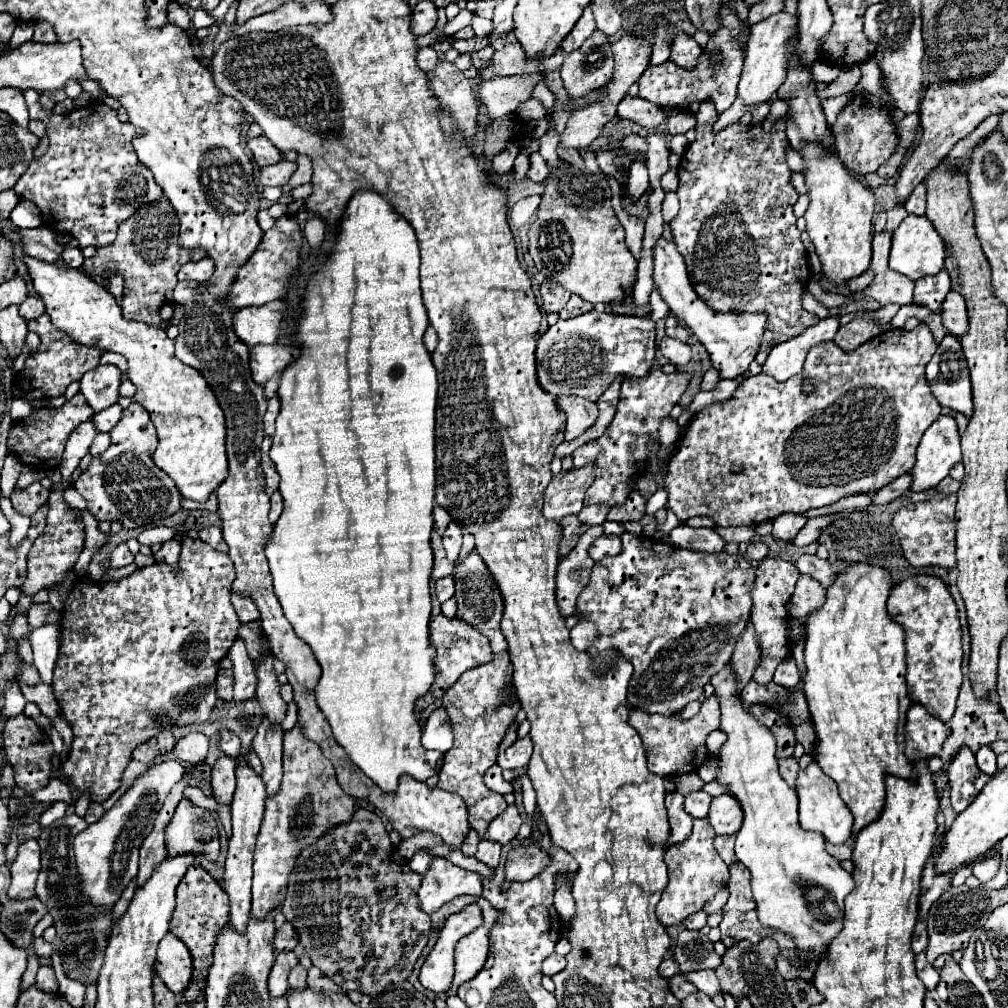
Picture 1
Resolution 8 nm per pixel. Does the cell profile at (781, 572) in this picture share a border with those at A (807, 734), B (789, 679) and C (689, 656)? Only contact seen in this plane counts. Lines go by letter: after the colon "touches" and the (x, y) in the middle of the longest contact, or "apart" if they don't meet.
A: touches (761, 683)
B: touches (777, 666)
C: touches (750, 592)

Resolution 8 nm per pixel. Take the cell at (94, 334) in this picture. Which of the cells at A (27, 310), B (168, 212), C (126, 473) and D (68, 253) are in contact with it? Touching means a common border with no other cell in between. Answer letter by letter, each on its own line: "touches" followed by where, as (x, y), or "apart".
A: touches (42, 302)
B: touches (150, 324)
C: touches (156, 448)
D: touches (72, 266)

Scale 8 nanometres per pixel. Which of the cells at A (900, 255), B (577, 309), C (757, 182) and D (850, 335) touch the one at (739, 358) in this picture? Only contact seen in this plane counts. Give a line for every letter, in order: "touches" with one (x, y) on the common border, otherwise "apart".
A: apart
B: apart
C: touches (711, 306)
D: apart

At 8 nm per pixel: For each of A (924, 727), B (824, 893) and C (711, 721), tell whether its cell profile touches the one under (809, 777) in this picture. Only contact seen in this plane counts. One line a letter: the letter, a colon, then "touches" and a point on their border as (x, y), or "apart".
A: apart
B: touches (800, 823)
C: apart

